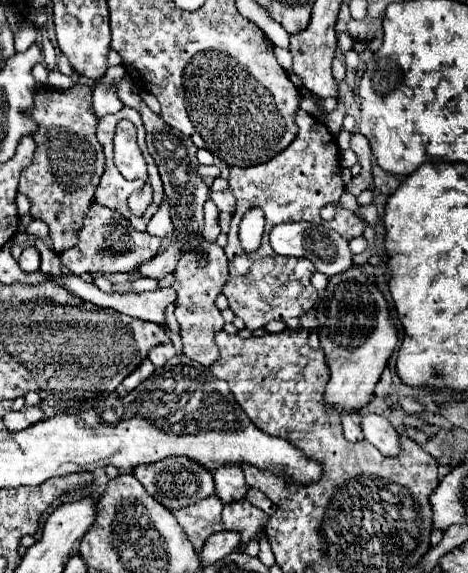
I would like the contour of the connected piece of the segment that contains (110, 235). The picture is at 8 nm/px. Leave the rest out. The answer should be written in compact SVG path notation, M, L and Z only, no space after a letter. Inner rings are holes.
M91 201L89 213L85 215L85 221L77 233L77 245L59 253L61 263L73 273L73 275L85 275L85 273L131 273L137 265L153 259L161 251L161 239L151 237L145 231L135 231L129 221L125 221L119 213L113 213L111 209L105 209L103 205L97 205ZM109 257L129 257L129 259L109 259Z

